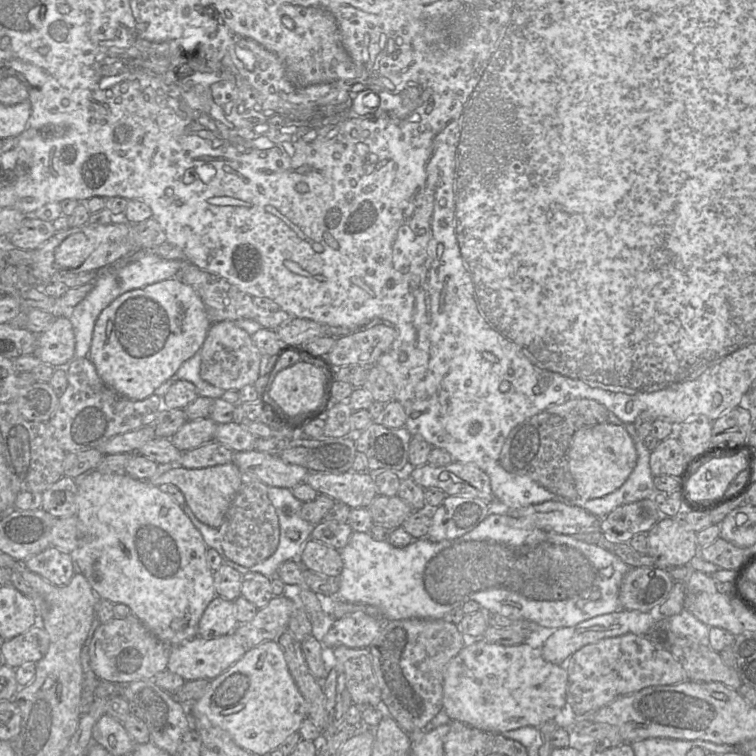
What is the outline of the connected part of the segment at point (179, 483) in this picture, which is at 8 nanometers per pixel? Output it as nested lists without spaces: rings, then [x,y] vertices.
[[[232,462],[198,469],[189,469],[179,465],[160,466],[160,473],[148,481],[155,486],[163,483],[176,485],[197,519],[210,527],[219,528],[241,485],[241,472]]]

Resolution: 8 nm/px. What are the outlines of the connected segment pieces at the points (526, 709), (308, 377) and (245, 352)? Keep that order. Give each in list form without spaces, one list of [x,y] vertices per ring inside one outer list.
[[[482,637],[478,639],[469,639],[464,648],[450,660],[446,666],[444,673],[443,684],[443,710],[447,713],[452,721],[460,721],[473,728],[489,732],[489,733],[504,733],[510,730],[515,730],[525,726],[533,726],[539,728],[545,722],[554,719],[561,709],[566,705],[566,691],[568,683],[568,674],[564,665],[556,665],[547,662],[541,654],[541,649],[534,649],[526,643],[514,646],[503,646],[493,644]]]
[[[297,362],[277,373],[267,396],[286,419],[292,419],[315,410],[323,380],[322,368],[309,362]]]
[[[221,321],[213,323],[208,330],[206,339],[200,352],[202,357],[200,364],[201,378],[209,384],[221,388],[224,391],[239,391],[244,386],[253,385],[260,376],[259,368],[262,355],[254,345],[251,335],[249,335],[242,328],[238,327],[233,321]]]

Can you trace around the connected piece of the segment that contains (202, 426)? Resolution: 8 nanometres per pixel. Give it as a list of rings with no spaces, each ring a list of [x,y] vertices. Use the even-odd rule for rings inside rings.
[[[211,418],[188,420],[169,439],[181,452],[197,448],[214,440],[217,423]]]

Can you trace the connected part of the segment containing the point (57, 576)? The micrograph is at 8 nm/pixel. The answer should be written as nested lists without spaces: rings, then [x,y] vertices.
[[[50,546],[29,557],[24,565],[56,586],[67,585],[75,573],[75,565],[69,553]]]

